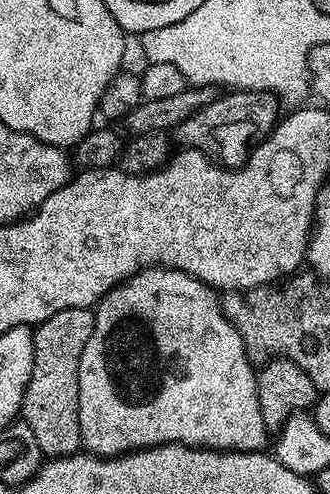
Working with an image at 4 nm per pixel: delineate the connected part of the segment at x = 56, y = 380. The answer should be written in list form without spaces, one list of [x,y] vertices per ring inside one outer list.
[[[69,308],[52,314],[44,323],[33,329],[34,357],[32,376],[24,394],[21,419],[32,426],[32,434],[40,446],[43,457],[75,455],[82,448],[80,414],[78,413],[78,371],[80,354],[92,338],[94,314],[89,308]]]

